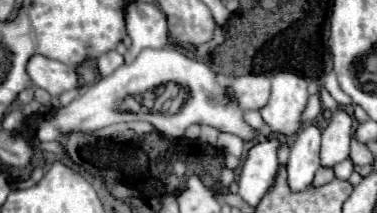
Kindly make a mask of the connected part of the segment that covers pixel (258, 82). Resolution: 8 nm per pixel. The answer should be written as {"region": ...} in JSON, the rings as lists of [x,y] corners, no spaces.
{"region":[[[249,74],[249,76],[241,76],[241,78],[233,78],[231,88],[235,90],[241,108],[245,108],[245,111],[249,112],[246,122],[259,129],[266,139],[271,138],[271,129],[259,113],[261,106],[265,106],[265,102],[269,100],[271,78],[267,74]]]}

